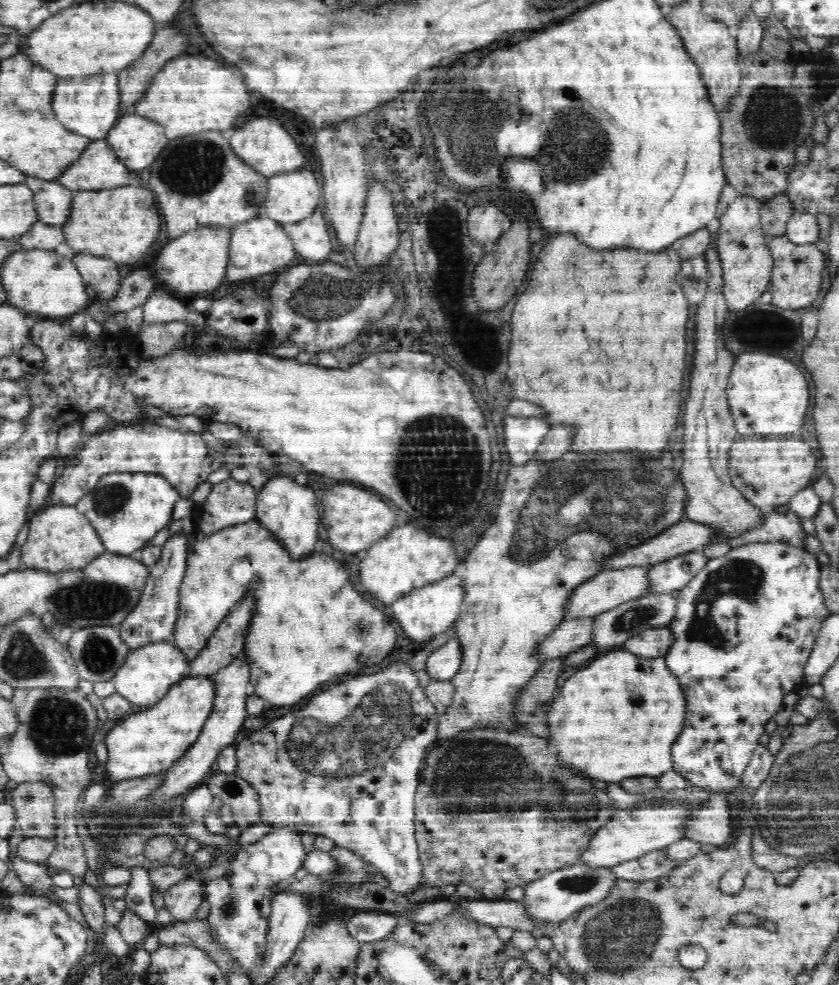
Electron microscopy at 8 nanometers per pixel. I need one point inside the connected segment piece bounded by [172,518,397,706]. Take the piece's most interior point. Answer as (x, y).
(311, 627)

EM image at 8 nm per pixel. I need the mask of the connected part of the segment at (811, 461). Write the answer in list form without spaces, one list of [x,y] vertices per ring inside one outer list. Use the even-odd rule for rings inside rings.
[[[743,438],[729,450],[729,475],[732,485],[756,509],[786,510],[792,496],[810,487],[820,464],[804,440],[798,438]]]

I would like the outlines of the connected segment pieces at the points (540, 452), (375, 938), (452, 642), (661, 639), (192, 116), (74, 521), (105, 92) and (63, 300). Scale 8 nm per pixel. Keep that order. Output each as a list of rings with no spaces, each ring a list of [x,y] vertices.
[[[551,426],[542,444],[538,446],[533,461],[543,464],[559,462],[562,455],[571,450],[575,434],[572,426]]]
[[[368,910],[352,914],[346,923],[350,936],[358,943],[372,945],[387,940],[398,925],[397,918],[384,912]]]
[[[456,636],[433,650],[426,659],[425,670],[432,681],[452,680],[461,667],[461,646]]]
[[[668,627],[642,630],[638,636],[632,636],[624,642],[624,648],[636,656],[642,658],[664,657],[664,654],[672,648],[674,635]]]
[[[178,56],[169,61],[159,73],[155,74],[151,88],[146,96],[132,109],[132,113],[156,122],[164,128],[169,140],[195,136],[198,132],[224,132],[234,128],[236,120],[250,108],[250,94],[244,84],[244,76],[236,66],[226,66],[222,62],[214,62],[204,56]]]
[[[48,504],[37,513],[30,514],[30,519],[28,539],[24,546],[21,547],[21,559],[26,568],[52,571],[53,573],[81,569],[88,566],[88,563],[92,562],[92,559],[107,551],[104,544],[100,541],[96,530],[88,521],[88,518],[80,513],[76,509],[76,506]]]
[[[117,72],[94,74],[84,78],[62,78],[56,80],[56,88],[52,94],[52,108],[55,118],[68,131],[85,137],[86,140],[99,141],[106,139],[112,128],[120,119],[120,91],[117,88]]]
[[[26,250],[12,252],[11,260],[4,264],[2,281],[6,291],[7,304],[27,314],[38,314],[40,319],[54,321],[54,318],[69,318],[88,306],[86,285],[71,260],[50,250]]]

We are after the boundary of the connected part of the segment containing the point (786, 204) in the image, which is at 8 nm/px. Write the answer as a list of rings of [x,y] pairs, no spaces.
[[[780,193],[760,205],[761,229],[767,237],[782,236],[787,222],[794,214],[794,207],[788,195]]]

